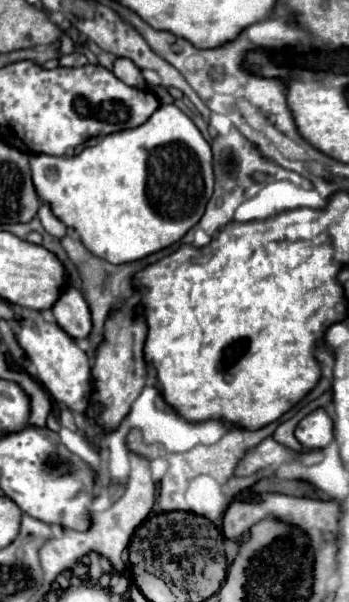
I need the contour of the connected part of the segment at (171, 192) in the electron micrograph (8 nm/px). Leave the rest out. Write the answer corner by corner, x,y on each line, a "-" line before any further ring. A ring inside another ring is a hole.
161,104
145,124
101,136
97,144
83,148
81,154
71,158
33,154
31,174
39,200
47,202
65,226
77,230
85,248
111,264
121,264
141,260
179,242
201,220
213,194
211,158
211,146
193,120
175,104

